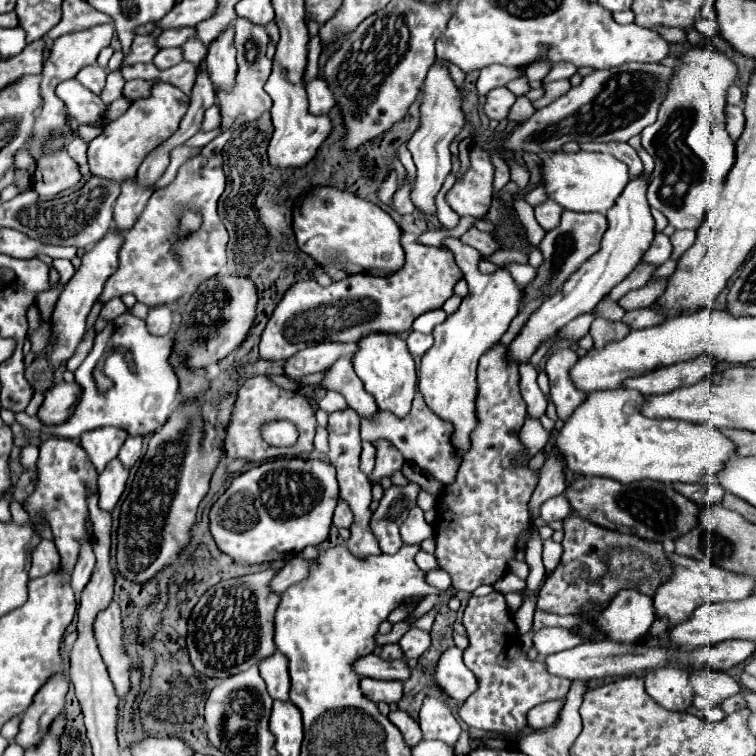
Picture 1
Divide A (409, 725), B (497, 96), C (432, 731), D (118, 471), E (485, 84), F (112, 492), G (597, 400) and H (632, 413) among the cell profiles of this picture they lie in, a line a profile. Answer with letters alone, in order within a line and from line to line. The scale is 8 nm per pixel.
A
B
C
D F
E
G H

